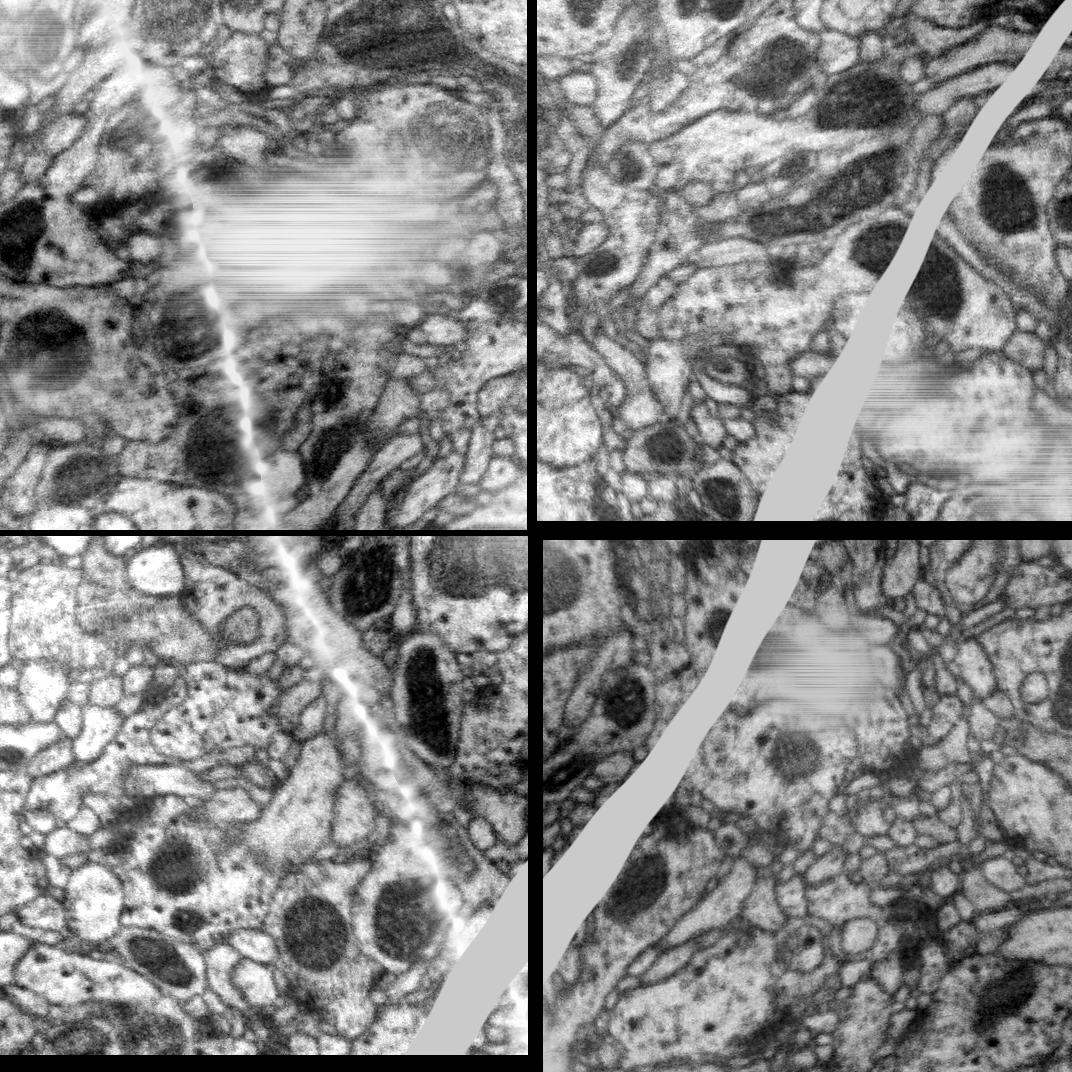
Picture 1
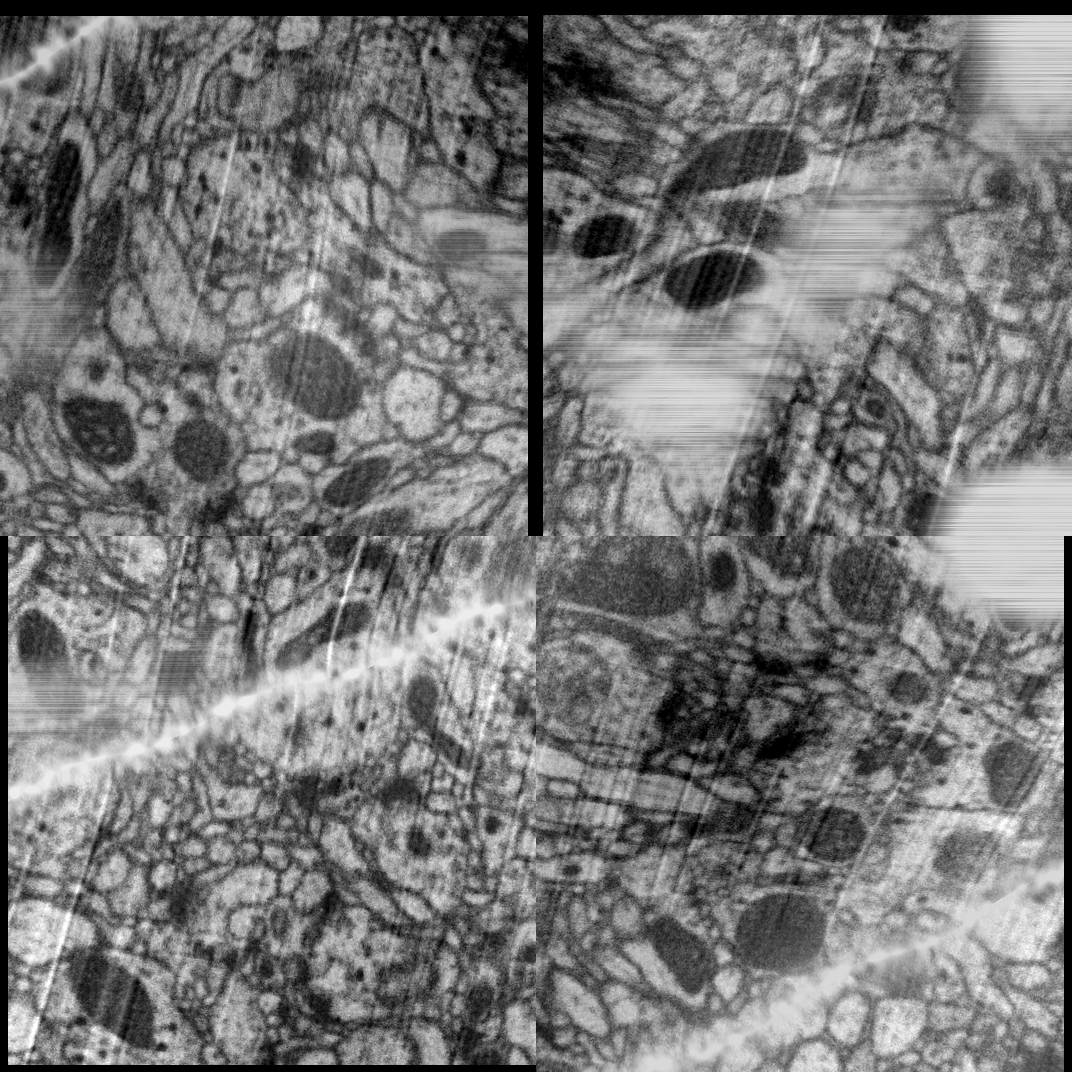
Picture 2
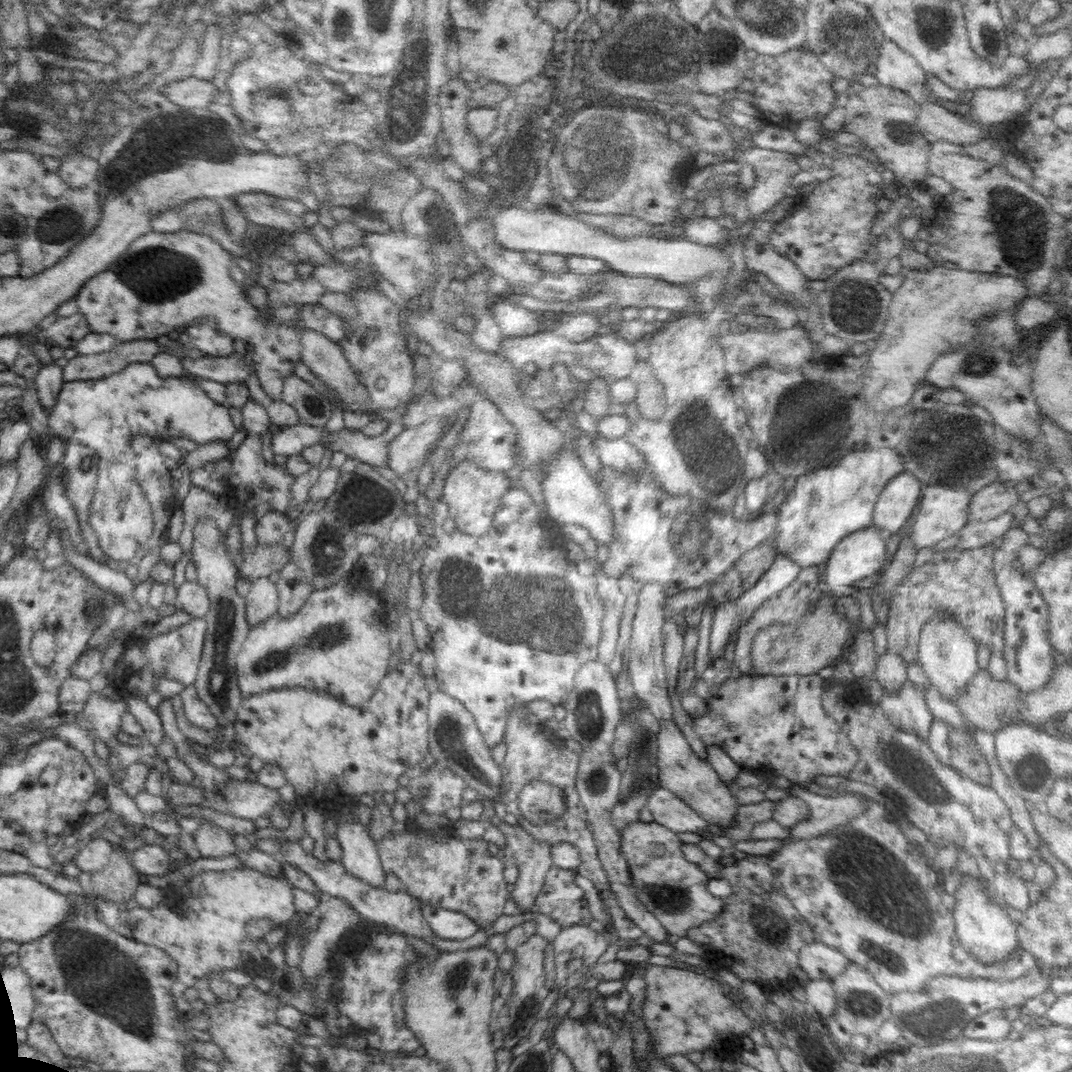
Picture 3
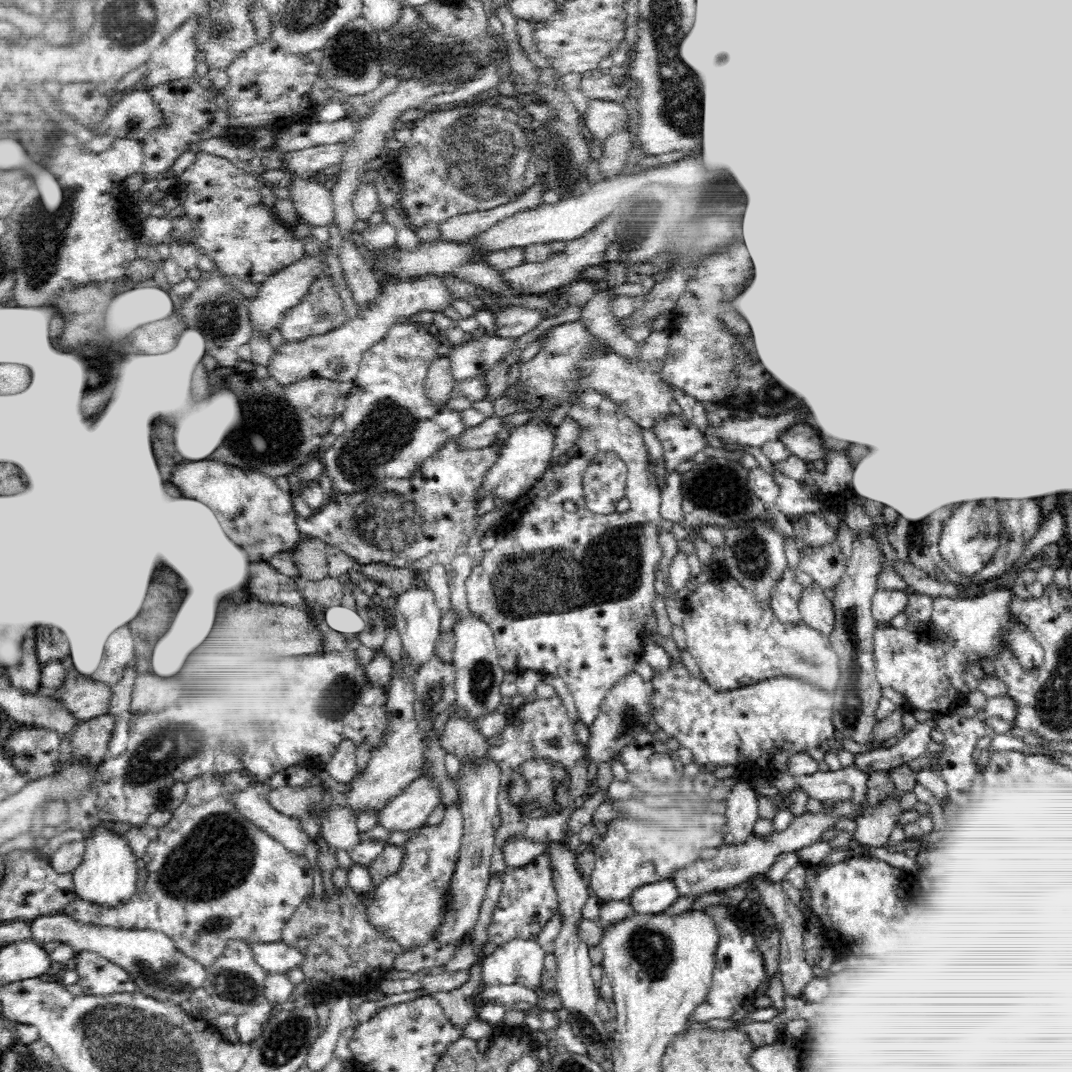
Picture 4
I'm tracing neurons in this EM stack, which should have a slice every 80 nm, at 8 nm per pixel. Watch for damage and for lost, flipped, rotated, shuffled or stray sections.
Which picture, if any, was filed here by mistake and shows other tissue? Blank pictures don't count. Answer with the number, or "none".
none

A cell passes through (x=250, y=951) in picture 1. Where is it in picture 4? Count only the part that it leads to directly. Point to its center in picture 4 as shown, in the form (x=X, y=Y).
(x=278, y=958)

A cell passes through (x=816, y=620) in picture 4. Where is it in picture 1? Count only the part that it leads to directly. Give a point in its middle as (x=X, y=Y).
(x=831, y=607)

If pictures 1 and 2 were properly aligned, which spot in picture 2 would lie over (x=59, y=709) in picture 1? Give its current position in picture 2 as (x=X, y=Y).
(x=389, y=190)

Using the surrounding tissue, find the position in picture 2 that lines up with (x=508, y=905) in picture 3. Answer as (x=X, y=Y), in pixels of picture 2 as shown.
(x=466, y=888)

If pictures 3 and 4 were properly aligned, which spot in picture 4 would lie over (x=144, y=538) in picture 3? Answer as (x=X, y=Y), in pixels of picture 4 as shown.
(x=942, y=558)

